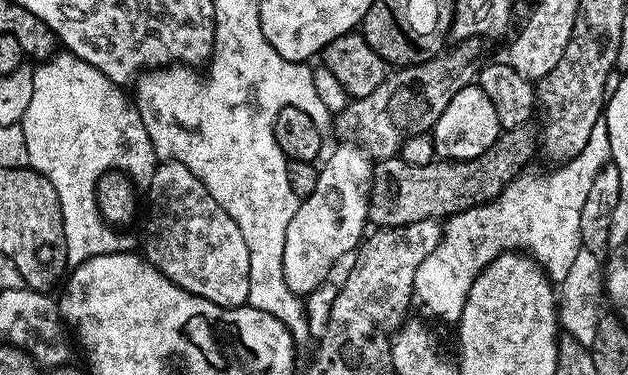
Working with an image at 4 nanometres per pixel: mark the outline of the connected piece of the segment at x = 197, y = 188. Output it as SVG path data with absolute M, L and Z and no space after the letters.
M163 161L157 165L151 186L145 190L145 197L147 197L147 238L142 238L141 249L147 260L158 267L168 277L172 285L180 285L182 289L197 295L201 299L209 299L209 303L217 303L230 309L247 304L247 296L249 295L249 247L245 247L245 238L241 235L241 227L237 227L237 223L233 223L233 219L220 207L217 199L213 199L213 195L209 195L209 191L201 183L201 179L197 179L197 175L193 171L189 171L189 167L185 167L185 163Z

